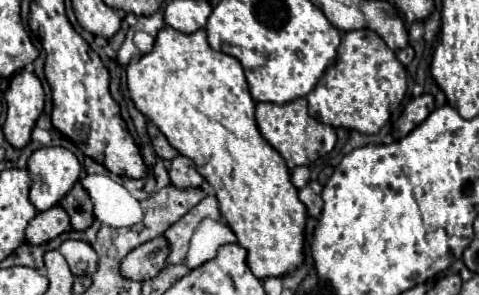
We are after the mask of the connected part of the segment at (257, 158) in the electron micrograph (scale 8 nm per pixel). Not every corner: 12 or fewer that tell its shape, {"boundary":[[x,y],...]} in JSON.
{"boundary":[[160,29],[128,91],[216,189],[258,279],[306,207],[238,59]]}

